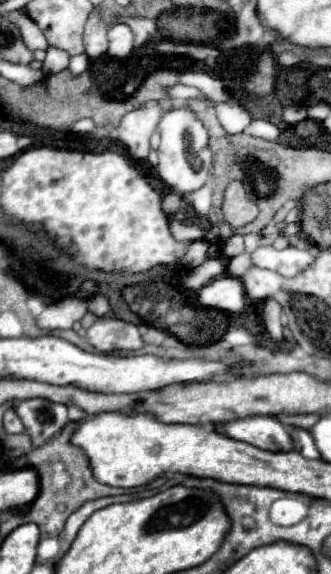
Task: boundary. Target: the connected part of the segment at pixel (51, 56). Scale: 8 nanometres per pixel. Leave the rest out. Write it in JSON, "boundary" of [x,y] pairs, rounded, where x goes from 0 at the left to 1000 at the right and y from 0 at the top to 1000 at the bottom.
{"boundary":[[[148,84],[142,87],[142,101],[130,108],[130,129],[148,132],[148,129],[172,129],[184,122],[196,122],[208,111],[208,94],[190,91],[190,87],[172,87],[172,84]]]}

